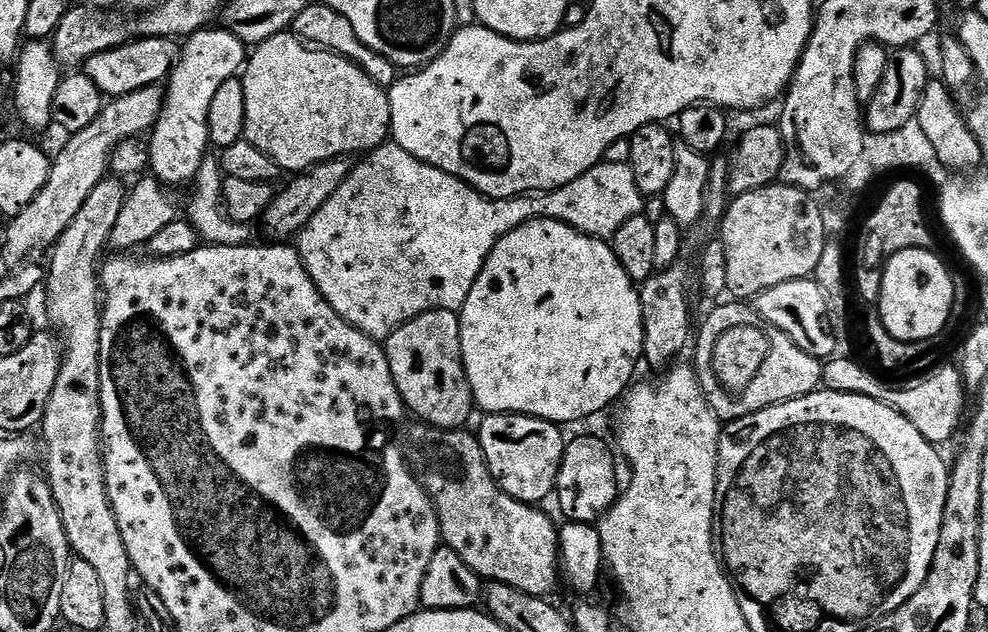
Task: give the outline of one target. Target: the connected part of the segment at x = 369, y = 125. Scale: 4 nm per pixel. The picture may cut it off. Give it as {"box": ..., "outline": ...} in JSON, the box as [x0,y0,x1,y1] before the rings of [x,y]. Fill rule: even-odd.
{"box":[242,31,392,174],"outline":[[[291,31],[271,36],[251,49],[242,72],[246,90],[246,139],[270,154],[285,173],[295,174],[340,155],[367,154],[389,139],[392,119],[387,91],[353,60],[315,47]]]}

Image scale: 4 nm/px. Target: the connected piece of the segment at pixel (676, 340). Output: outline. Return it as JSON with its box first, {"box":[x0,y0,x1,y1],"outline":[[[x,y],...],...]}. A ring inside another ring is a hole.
{"box":[638,262,694,370],"outline":[[[677,262],[671,267],[653,272],[638,288],[644,319],[643,359],[649,360],[654,367],[660,368],[656,370],[667,369],[675,361],[672,359],[687,344],[689,347],[690,337],[694,332],[692,312],[688,309],[688,272],[682,265],[683,263]],[[688,335],[690,335],[689,340]]]}

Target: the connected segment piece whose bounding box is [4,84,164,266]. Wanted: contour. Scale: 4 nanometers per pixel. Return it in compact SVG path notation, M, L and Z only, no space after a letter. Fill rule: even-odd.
M151 84L142 90L134 90L125 96L109 99L104 109L86 126L86 130L78 130L67 137L64 149L57 156L51 157L50 178L46 178L46 186L22 210L22 214L11 217L7 221L8 233L4 236L4 256L12 266L25 263L31 252L39 248L51 249L57 238L74 222L74 214L82 210L82 202L86 202L86 194L94 190L100 181L110 172L112 150L123 140L130 140L147 133L155 126L164 105L164 88L160 84Z

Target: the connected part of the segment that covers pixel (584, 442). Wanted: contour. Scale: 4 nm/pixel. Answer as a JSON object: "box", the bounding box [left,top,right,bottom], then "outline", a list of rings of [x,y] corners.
{"box":[556,436,620,523],"outline":[[[596,436],[572,437],[564,447],[562,466],[556,479],[556,499],[567,521],[595,523],[611,508],[620,493],[614,456]]]}

